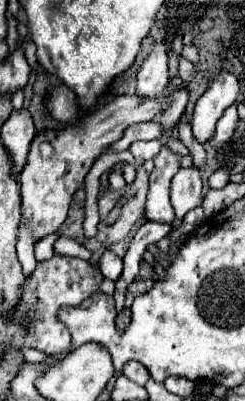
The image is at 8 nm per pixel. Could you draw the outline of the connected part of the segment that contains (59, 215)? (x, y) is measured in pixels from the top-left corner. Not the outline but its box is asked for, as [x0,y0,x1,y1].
[20,94,154,240]

